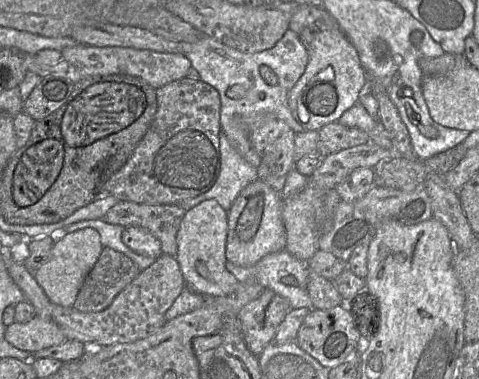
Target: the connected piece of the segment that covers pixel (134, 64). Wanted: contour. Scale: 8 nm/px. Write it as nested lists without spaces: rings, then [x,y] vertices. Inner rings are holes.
[[[78,44],[64,48],[60,52],[62,58],[76,67],[85,77],[132,76],[141,79],[155,89],[186,77],[192,67],[189,59],[182,53],[161,53],[130,47],[96,47]]]

